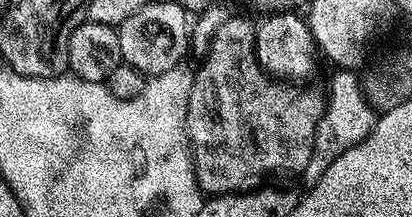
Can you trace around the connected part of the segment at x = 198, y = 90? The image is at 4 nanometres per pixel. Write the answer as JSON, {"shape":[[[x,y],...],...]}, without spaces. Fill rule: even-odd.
{"shape":[[[225,16],[209,39],[203,57],[200,70],[197,68],[192,74],[184,124],[201,190],[208,195],[243,193],[257,188],[258,181],[255,181],[255,177],[260,177],[263,173],[289,169],[290,172],[299,174],[304,170],[306,163],[310,163],[314,135],[324,114],[325,94],[299,93],[296,89],[283,89],[280,85],[274,86],[272,93],[260,93],[264,89],[263,83],[252,82],[254,25],[244,17]]]}

